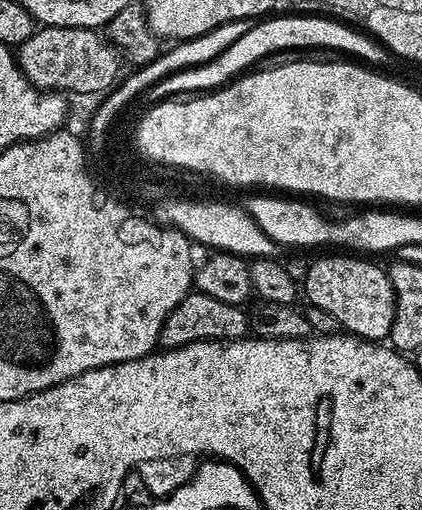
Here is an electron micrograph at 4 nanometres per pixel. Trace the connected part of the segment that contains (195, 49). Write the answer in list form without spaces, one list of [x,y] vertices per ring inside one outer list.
[[[235,20],[232,23],[223,24],[216,27],[212,31],[208,31],[198,38],[179,41],[176,45],[168,51],[163,51],[151,63],[141,65],[135,69],[134,74],[130,75],[124,82],[123,80],[114,88],[111,89],[104,97],[104,101],[100,107],[97,108],[93,118],[90,121],[89,131],[96,128],[101,128],[102,131],[109,133],[112,128],[114,120],[118,114],[126,107],[136,96],[142,96],[144,93],[157,84],[160,80],[164,80],[168,76],[172,76],[175,72],[180,72],[182,69],[196,67],[200,64],[206,64],[213,60],[218,54],[226,50],[228,46],[232,46],[234,42],[242,38],[243,34],[253,28],[255,21],[252,20]]]

